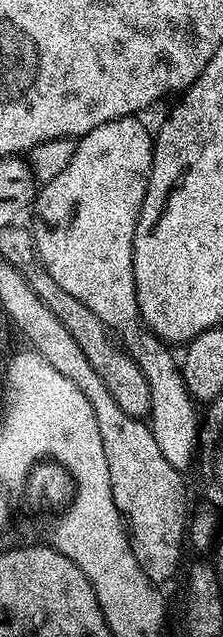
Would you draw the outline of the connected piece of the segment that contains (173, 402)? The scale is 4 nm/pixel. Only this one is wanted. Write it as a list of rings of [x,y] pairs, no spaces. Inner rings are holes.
[[[135,115],[113,119],[109,123],[101,123],[101,127],[93,127],[93,131],[78,138],[74,142],[75,150],[69,163],[65,163],[65,167],[57,171],[53,179],[42,182],[41,188],[36,192],[33,202],[35,218],[29,222],[29,228],[31,238],[35,240],[39,261],[45,271],[49,271],[54,281],[64,291],[69,291],[73,299],[85,303],[85,307],[89,307],[89,311],[93,311],[93,315],[97,315],[97,319],[101,319],[101,323],[108,330],[120,333],[118,336],[123,348],[135,360],[137,367],[141,367],[145,383],[149,383],[149,424],[153,431],[153,440],[168,463],[173,463],[175,469],[187,471],[195,457],[197,458],[201,424],[200,414],[195,414],[197,402],[185,387],[180,362],[167,350],[170,349],[168,342],[155,336],[143,324],[135,294],[135,276],[131,273],[133,235],[137,231],[137,219],[145,203],[145,191],[149,187],[153,152],[152,130],[147,130],[139,120]]]

